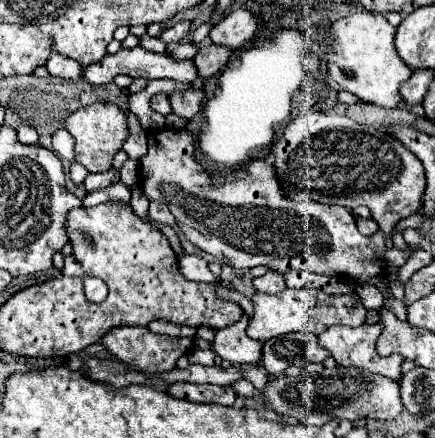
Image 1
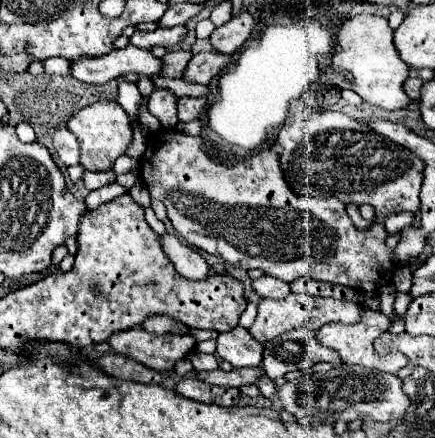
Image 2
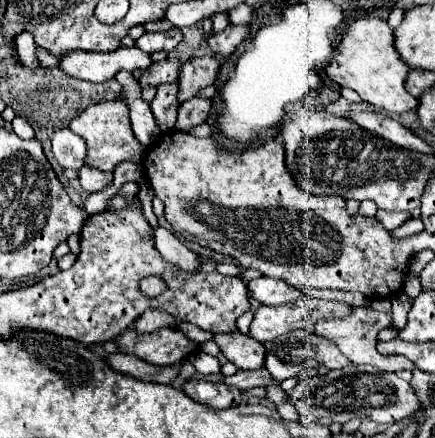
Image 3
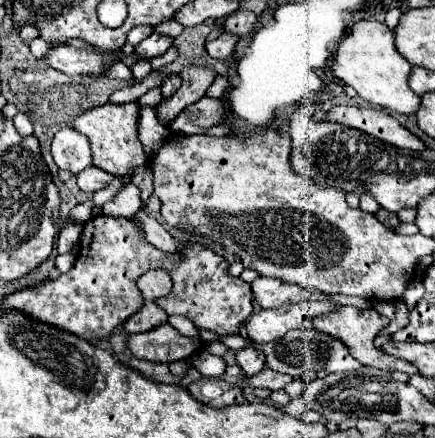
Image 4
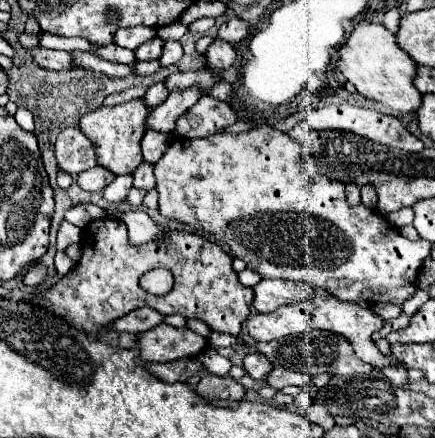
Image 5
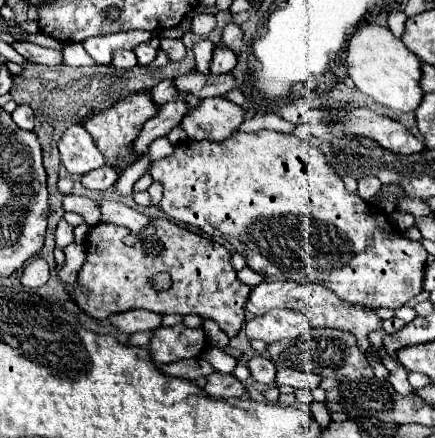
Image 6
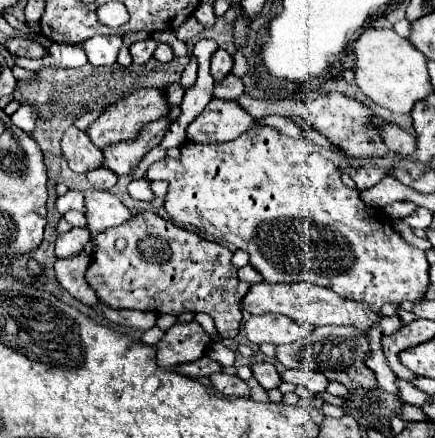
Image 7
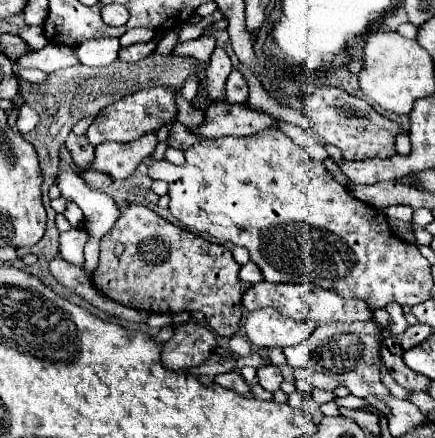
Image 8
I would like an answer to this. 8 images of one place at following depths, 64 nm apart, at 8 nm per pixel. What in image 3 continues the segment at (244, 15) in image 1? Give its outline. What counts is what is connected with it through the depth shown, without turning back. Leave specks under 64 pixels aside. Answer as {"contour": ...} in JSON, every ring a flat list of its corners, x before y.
{"contour":[[228,24,222,32,212,34,212,36,208,38,208,44,210,44,210,48,212,48,214,54,218,54,218,56,222,56,222,58,228,58,228,56,236,50,236,46,238,46,248,34,250,34,250,26,248,26,248,24,238,24,238,26]]}

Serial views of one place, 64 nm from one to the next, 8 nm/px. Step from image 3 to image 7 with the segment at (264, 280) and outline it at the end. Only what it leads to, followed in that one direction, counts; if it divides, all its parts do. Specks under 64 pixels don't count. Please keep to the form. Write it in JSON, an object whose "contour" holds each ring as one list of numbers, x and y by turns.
{"contour":[[260,282,254,284,248,294,242,300,242,306,246,312,250,314,266,314,266,312,278,312,278,314,286,314,292,316,294,320,304,320,308,324,312,324,314,328,318,326,354,326,358,328,362,334,368,332,374,324,380,322,380,316,376,312,372,312,366,304,354,302,354,300,344,300,342,296,336,296,336,292,332,292,330,288,322,288,310,282,294,282,294,284,268,284,268,282]]}

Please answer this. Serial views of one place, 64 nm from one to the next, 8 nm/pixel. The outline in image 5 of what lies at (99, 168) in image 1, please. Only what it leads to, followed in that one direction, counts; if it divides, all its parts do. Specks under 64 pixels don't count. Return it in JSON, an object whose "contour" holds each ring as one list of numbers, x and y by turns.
{"contour":[[138,98,138,100,130,100,124,104,116,104,116,106,96,108,80,118,78,128,90,138,90,142,96,150,96,160,102,168,114,172,116,176,132,174,136,170,136,166,140,166,143,162,140,142,148,114,150,114,150,110,144,106,144,100]]}

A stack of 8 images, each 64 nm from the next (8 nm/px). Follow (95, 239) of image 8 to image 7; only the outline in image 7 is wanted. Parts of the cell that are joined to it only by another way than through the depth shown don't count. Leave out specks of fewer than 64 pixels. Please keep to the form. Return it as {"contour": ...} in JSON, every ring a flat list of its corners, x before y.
{"contour":[[88,190,84,192,86,196,86,220,88,220,88,230,90,230,90,242,84,246,86,254,92,256,94,252,94,238,96,234,100,234,102,230,110,228,110,226,120,226,126,220,134,218,134,212,130,212,116,196,112,196,110,192,96,192,96,190]]}

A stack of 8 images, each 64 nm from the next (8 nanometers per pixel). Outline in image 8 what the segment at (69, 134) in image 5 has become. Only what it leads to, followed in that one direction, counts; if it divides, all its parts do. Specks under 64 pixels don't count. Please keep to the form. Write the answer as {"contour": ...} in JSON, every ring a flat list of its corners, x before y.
{"contour":[[70,132,70,136,66,138,64,146,66,146,68,154,72,156,74,164,80,170,86,170,88,164,92,164,92,160,94,160,94,146,88,142,86,136,76,136,74,132]]}

